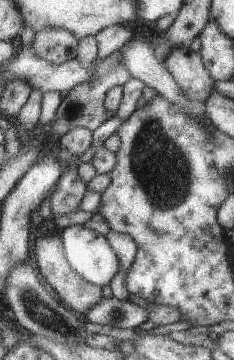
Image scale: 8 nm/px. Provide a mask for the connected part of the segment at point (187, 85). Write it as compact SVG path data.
M176 46L166 54L162 64L190 101L201 105L210 96L213 81L202 65L198 51Z

